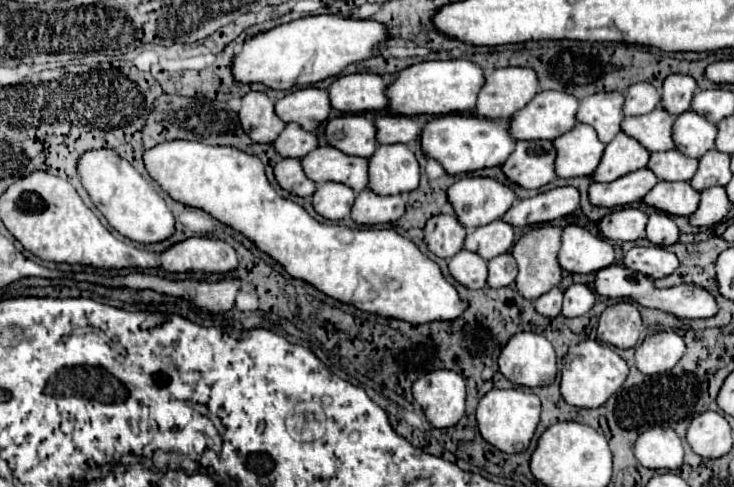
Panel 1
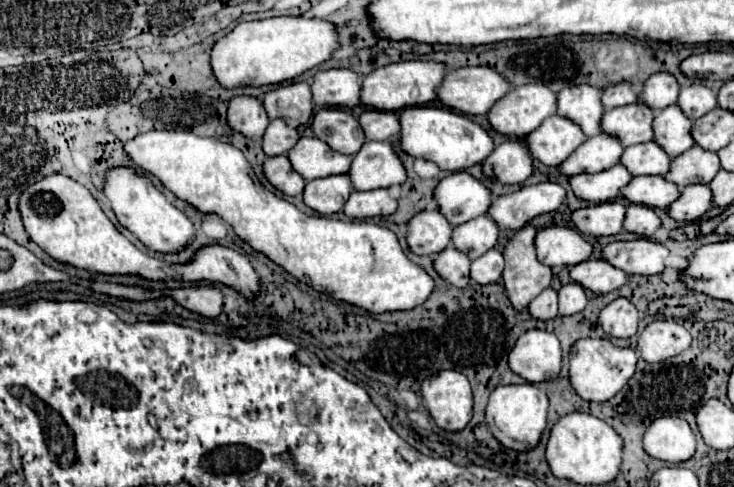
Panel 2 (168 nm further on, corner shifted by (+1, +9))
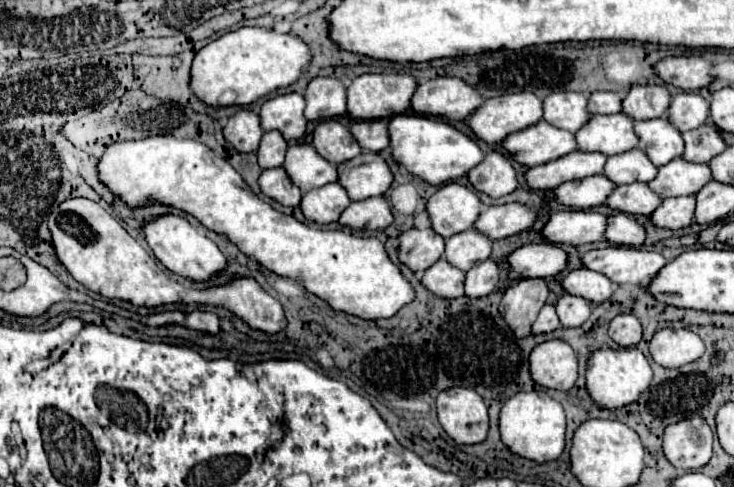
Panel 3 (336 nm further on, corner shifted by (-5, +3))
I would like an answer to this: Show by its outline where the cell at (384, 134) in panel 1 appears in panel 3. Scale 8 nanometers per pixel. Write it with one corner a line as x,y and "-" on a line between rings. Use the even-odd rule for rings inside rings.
374,119
374,121
356,121
350,127
352,135
362,143
364,151
382,151
390,145
390,133
388,133
388,121
386,119

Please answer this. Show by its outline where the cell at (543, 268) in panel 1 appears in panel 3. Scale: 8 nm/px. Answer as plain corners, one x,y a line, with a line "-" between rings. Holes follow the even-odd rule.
522,277
508,287
500,303
500,315
512,327
516,337
530,335
530,327
546,303
548,293
550,289
540,277

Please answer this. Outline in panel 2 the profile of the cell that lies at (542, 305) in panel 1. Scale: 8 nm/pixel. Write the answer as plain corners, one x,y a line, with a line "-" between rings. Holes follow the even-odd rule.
544,289
528,307
530,315
540,321
554,319
558,315
558,293
554,289

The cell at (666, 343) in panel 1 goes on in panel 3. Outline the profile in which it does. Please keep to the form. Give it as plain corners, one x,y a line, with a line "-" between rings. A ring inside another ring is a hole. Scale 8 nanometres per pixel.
662,329
650,339
648,349
658,365
682,367
704,353
704,343
690,329

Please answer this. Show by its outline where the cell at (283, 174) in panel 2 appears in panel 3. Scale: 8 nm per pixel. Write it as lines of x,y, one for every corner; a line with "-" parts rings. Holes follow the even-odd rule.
282,167
264,169
258,183
264,195
280,201
286,207
298,207
302,201
302,191
292,183
292,179

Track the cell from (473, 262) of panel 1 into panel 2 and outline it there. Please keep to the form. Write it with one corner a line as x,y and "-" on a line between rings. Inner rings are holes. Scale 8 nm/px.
452,245
440,251
432,265
438,271
438,275
444,277
444,281
452,283
454,287
462,289
470,285
470,259
466,253
454,249

